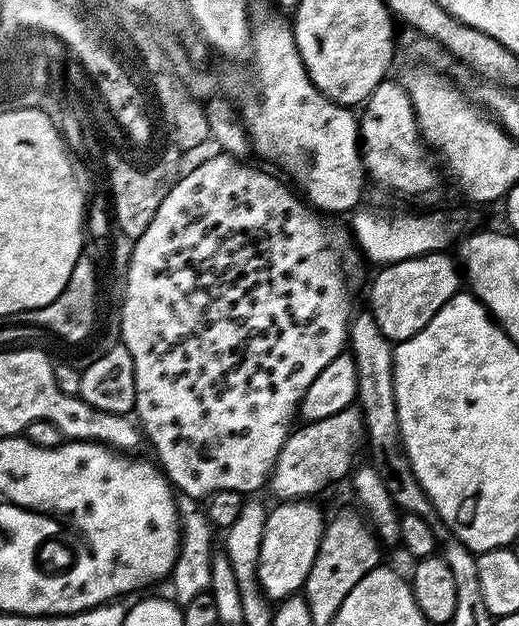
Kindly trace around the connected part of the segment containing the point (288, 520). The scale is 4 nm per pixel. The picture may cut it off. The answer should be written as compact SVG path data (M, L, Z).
M312 498L286 500L277 503L277 508L273 507L268 513L266 534L262 538L262 550L258 553L258 582L269 601L279 602L297 595L310 574L310 566L314 566L326 523L326 515L316 502Z

